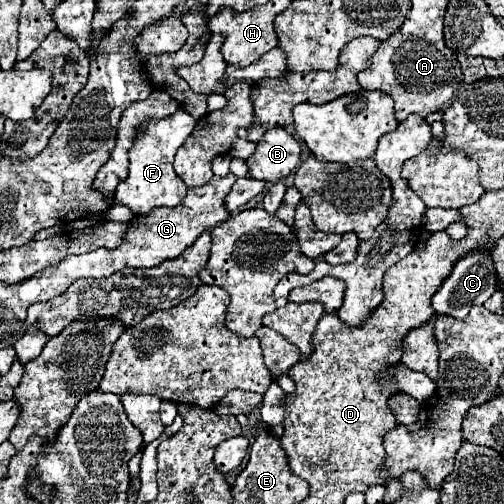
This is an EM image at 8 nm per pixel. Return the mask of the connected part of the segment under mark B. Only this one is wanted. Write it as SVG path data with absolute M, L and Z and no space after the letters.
M273 127L261 137L257 149L247 159L249 177L277 183L299 165L299 155L297 139L283 127Z

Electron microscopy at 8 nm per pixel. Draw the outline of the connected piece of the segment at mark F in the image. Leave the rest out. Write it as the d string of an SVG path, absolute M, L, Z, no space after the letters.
M179 109L175 115L151 121L143 129L139 129L133 149L129 151L129 177L125 179L125 183L119 183L115 191L115 203L127 205L135 215L147 215L151 209L161 205L177 207L185 199L187 185L173 171L173 157L177 149L185 143L185 139L191 135L193 127L195 119L185 109Z

